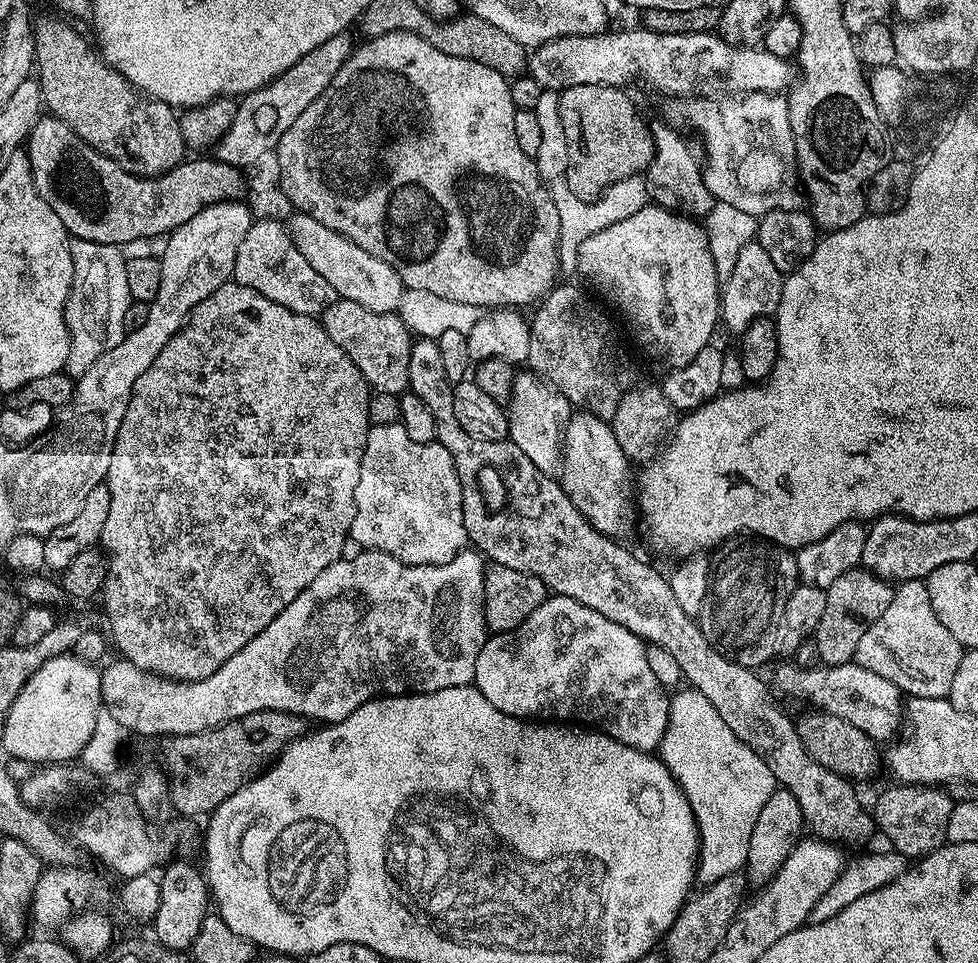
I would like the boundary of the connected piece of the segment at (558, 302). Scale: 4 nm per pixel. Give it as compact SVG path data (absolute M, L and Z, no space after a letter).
M563 282L557 283L552 291L539 301L536 310L532 318L530 316L528 325L530 350L526 361L527 367L552 387L557 388L568 399L573 409L611 421L622 398L627 392L632 391L637 380L636 372L632 369L632 360L624 353L624 348L620 345L607 314L582 289Z

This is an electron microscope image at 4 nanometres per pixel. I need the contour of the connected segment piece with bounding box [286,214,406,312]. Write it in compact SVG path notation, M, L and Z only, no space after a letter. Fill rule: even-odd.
M292 214L286 223L286 231L291 236L294 246L302 250L302 255L326 282L336 291L337 297L350 302L358 302L358 306L366 306L366 310L375 312L396 312L404 301L406 291L402 278L388 262L382 258L374 258L374 254L366 254L362 246L354 246L350 238L330 230L330 226L322 226L313 216Z

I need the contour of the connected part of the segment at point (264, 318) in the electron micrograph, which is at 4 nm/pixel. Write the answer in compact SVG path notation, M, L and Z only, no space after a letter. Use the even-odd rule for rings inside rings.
M235 282L223 284L221 288L214 290L214 294L210 294L210 298L206 298L201 304L194 306L194 310L188 316L188 321L181 326L179 332L174 334L174 338L170 338L170 342L166 342L166 346L162 346L162 354L158 354L158 358L154 358L154 362L150 362L150 370L146 370L146 374L142 374L138 378L128 403L128 409L120 423L118 438L114 442L114 454L110 454L110 470L106 477L106 483L110 490L110 514L106 514L106 526L99 539L108 562L108 573L102 589L102 601L104 600L104 612L108 615L109 629L107 628L107 631L110 633L111 643L114 645L115 651L116 648L120 651L117 653L123 659L138 666L144 672L151 672L154 676L162 676L166 680L191 682L206 678L210 674L214 674L214 670L218 670L218 666L222 666L230 658L234 658L234 654L238 654L242 650L242 646L246 646L258 634L262 634L262 630L266 630L266 626L270 626L270 622L274 622L278 613L290 602L294 602L294 598L298 598L298 594L302 594L302 590L306 590L306 586L310 586L310 582L314 582L314 578L318 578L318 574L322 574L322 570L326 570L340 559L342 544L350 535L352 523L356 517L354 490L358 486L358 470L366 446L366 434L370 427L368 422L369 395L368 383L362 378L358 366L354 366L354 362L350 362L350 358L344 353L342 346L337 346L334 343L334 338L330 338L330 334L326 334L323 323L319 319L294 314L294 310L286 310L286 306L278 306L278 302L270 302L270 298L258 294L258 290L250 290Z

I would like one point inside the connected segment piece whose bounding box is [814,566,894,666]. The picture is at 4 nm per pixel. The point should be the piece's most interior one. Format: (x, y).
(856, 600)

